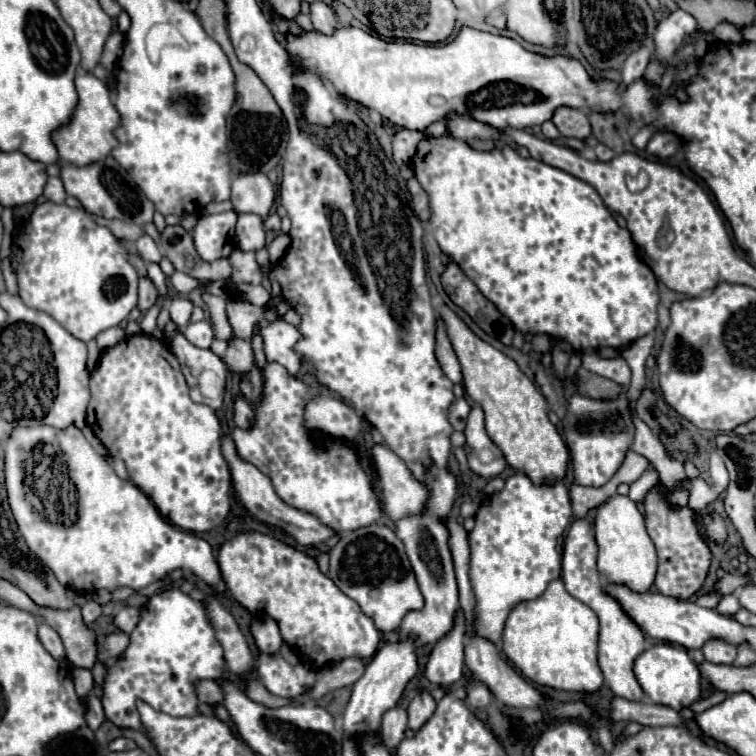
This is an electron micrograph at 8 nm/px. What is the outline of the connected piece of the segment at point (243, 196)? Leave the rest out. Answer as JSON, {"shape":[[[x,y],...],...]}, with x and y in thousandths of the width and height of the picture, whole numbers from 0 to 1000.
{"shape":[[[316,228],[306,243],[306,267],[311,278],[353,286],[364,265],[364,249],[345,228]]]}

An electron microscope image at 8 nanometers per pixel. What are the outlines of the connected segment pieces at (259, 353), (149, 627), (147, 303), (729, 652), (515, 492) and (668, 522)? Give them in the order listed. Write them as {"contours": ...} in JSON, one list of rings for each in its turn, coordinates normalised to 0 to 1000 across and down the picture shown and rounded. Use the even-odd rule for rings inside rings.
{"contours":[[[[345,429],[337,431],[337,442],[335,442],[335,452],[332,452],[332,458],[335,458],[335,466],[337,466],[340,481],[348,487],[348,484],[353,481],[353,476],[351,476],[351,468],[348,468],[348,447],[345,447],[343,439],[345,439]]],[[[237,778],[216,780],[210,786],[202,786],[197,796],[187,804],[187,820],[179,828],[179,833],[171,839],[171,854],[168,860],[142,881],[142,894],[136,902],[136,939],[139,950],[149,955],[157,963],[176,963],[176,966],[192,966],[179,929],[189,926],[205,939],[213,939],[226,947],[258,947],[263,944],[263,926],[258,907],[266,899],[298,899],[298,870],[295,870],[295,857],[290,847],[284,844],[284,831],[279,828],[274,817],[274,807],[269,796],[255,794],[250,786],[239,783]]],[[[197,365],[184,368],[184,407],[187,413],[194,413],[208,399],[208,381]]],[[[954,844],[935,847],[927,860],[933,865],[933,873],[943,876],[943,878],[970,878],[970,873],[975,868],[975,854],[962,847],[954,847]]],[[[694,627],[673,630],[668,646],[636,667],[628,680],[628,698],[620,704],[620,765],[631,791],[631,836],[636,841],[657,849],[673,810],[689,796],[713,791],[729,767],[742,765],[737,712],[755,693],[755,680],[755,661],[745,638],[708,643]]],[[[869,646],[858,648],[856,659],[853,659],[853,696],[856,704],[869,725],[869,735],[872,735],[872,754],[869,754],[869,765],[866,765],[866,778],[880,786],[880,788],[890,788],[890,791],[901,791],[909,794],[911,788],[917,788],[927,775],[930,767],[935,762],[938,754],[938,743],[940,743],[940,730],[935,717],[927,712],[922,693],[917,690],[917,675],[906,672],[909,669],[909,651],[885,651],[888,664],[877,664],[874,653],[869,651]],[[890,667],[898,667],[901,672],[893,675]]]]}

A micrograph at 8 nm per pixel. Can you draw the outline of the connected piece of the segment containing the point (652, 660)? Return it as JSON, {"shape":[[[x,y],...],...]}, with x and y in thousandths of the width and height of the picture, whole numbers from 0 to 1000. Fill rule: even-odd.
{"shape":[[[866,852],[864,857],[858,857],[848,868],[843,868],[843,876],[840,876],[837,886],[840,886],[840,894],[843,894],[851,915],[866,931],[877,931],[877,934],[888,934],[893,939],[901,939],[901,937],[909,937],[919,926],[927,923],[925,881],[911,870],[911,865],[903,854]]]}

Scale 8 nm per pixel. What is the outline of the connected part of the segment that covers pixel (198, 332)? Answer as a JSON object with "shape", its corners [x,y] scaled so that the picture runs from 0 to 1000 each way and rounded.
{"shape":[[[274,423],[250,429],[250,431],[242,437],[242,442],[245,442],[245,447],[247,447],[253,455],[258,455],[258,458],[263,458],[263,460],[276,460],[279,452],[284,450],[279,426],[274,426]]]}

